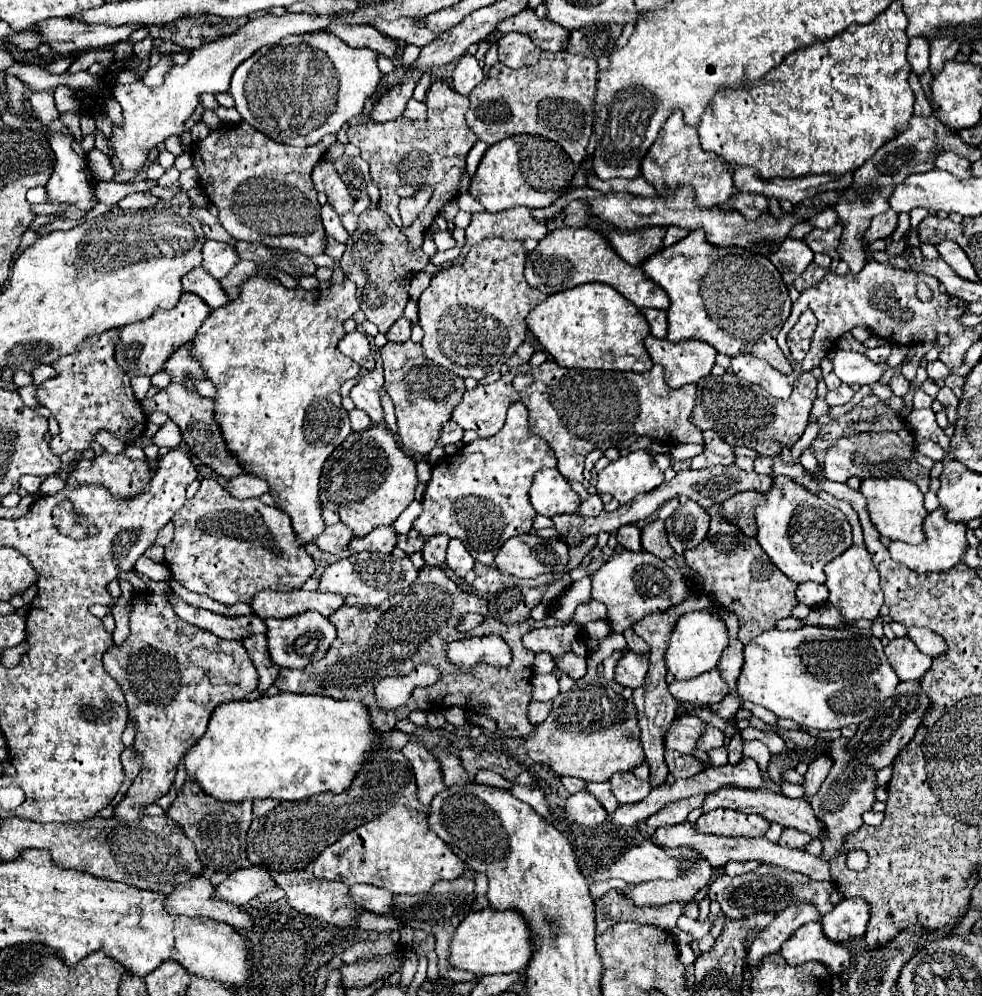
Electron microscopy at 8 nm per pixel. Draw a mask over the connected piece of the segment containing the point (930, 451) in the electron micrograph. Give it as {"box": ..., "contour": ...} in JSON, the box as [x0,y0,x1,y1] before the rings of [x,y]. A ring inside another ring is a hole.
{"box":[915,440,945,460],"contour":[[[919,440],[919,442],[915,442],[915,450],[925,454],[925,456],[929,456],[929,458],[933,458],[933,460],[943,460],[945,458],[943,448],[937,442],[933,442],[933,440]]]}

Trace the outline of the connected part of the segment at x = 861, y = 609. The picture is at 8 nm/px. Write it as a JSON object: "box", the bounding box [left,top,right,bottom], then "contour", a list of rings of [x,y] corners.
{"box":[825,546,883,620],"contour":[[[865,546],[847,548],[837,560],[831,560],[825,566],[829,602],[847,618],[847,620],[875,620],[879,616],[879,608],[883,606],[883,592],[879,588],[879,572],[871,562],[871,554]]]}

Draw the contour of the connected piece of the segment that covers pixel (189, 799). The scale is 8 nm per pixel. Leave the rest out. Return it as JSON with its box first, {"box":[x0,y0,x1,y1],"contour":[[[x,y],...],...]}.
{"box":[167,780,251,874],"contour":[[[185,780],[183,788],[179,790],[175,802],[167,810],[167,816],[173,818],[183,830],[189,840],[193,840],[197,848],[197,856],[207,872],[225,872],[233,874],[235,870],[249,868],[247,860],[247,844],[245,844],[245,834],[251,824],[251,800],[243,800],[241,804],[227,804],[215,798],[209,798],[201,792],[201,788],[193,780]]]}

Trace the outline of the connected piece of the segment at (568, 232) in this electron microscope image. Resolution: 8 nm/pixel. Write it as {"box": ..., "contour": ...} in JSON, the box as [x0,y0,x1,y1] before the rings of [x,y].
{"box":[525,228,669,308],"contour":[[[555,228],[549,232],[543,240],[539,240],[539,246],[527,254],[525,264],[525,280],[531,288],[541,290],[543,294],[557,294],[561,290],[575,288],[579,284],[587,282],[605,282],[613,286],[619,294],[623,294],[629,302],[633,302],[637,308],[669,308],[669,298],[665,290],[661,290],[653,280],[649,280],[641,268],[629,266],[625,260],[621,260],[615,250],[609,246],[605,236],[601,232],[595,232],[591,228]]]}

